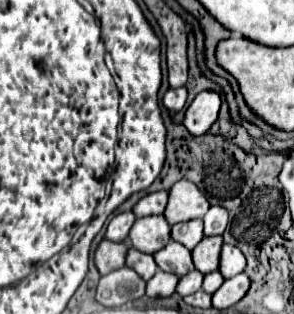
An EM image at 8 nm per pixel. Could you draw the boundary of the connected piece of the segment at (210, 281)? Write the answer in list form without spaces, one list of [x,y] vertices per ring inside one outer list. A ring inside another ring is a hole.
[[[211,272],[211,274],[207,274],[205,280],[203,280],[203,290],[205,290],[207,294],[215,294],[215,290],[217,290],[223,282],[225,282],[225,278],[223,278],[219,272]]]

